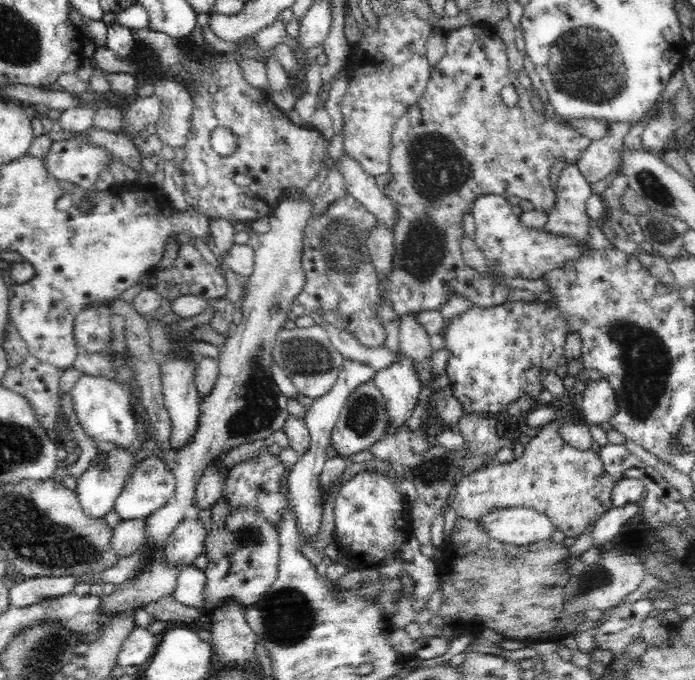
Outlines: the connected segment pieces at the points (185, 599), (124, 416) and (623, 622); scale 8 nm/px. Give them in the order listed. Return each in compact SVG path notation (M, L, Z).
M185 566L177 578L176 588L173 592L173 597L191 608L199 608L203 611L204 601L202 598L202 591L205 587L205 574L203 570L196 568L196 566Z
M82 375L71 388L71 398L77 419L84 432L95 442L112 442L118 447L136 445L136 417L128 391L115 380L100 376Z
M650 596L644 597L632 603L622 603L620 606L612 609L604 622L596 623L596 649L610 650L613 653L613 659L624 656L626 648L637 639L642 639L642 624L648 618L650 612L655 608L652 606Z

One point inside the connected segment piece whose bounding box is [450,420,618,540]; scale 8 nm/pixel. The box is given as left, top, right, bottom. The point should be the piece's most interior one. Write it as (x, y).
(570, 486)

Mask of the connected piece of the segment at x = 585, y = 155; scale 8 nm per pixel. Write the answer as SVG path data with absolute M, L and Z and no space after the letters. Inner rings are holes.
M618 122L609 125L605 138L592 141L582 152L577 166L589 184L595 184L621 168L623 139L632 128L630 123Z

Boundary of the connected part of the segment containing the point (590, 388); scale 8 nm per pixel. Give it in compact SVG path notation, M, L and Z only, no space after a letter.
M606 379L590 380L581 396L582 414L589 423L599 425L608 422L618 411L616 391Z

